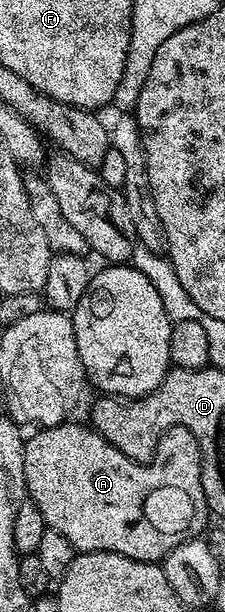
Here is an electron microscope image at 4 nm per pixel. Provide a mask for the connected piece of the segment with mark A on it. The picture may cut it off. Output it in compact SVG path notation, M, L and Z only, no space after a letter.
M64 422L54 425L52 428L41 428L32 431L30 433L32 436L28 435L26 437L23 445L23 453L25 454L25 486L27 487L29 499L35 503L37 510L41 510L41 518L45 518L48 529L61 534L61 538L69 538L69 542L75 547L76 553L112 552L113 554L121 554L125 558L133 558L134 560L159 562L162 561L163 557L170 554L174 548L181 546L187 540L196 539L202 533L199 531L207 524L209 509L207 507L203 483L201 482L203 455L201 454L201 446L197 442L193 430L189 430L185 426L173 426L169 430L165 430L165 434L157 442L155 456L150 462L136 464L135 461L130 460L125 454L121 454L121 450L113 447L100 432L95 431L94 427L88 426L86 423L84 423L85 425L71 423Z

